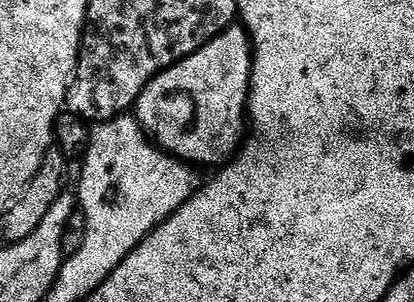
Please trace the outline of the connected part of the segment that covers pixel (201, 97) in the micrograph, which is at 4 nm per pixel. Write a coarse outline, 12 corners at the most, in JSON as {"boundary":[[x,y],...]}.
{"boundary":[[232,23],[141,91],[164,153],[222,166],[245,141],[251,35]]}

